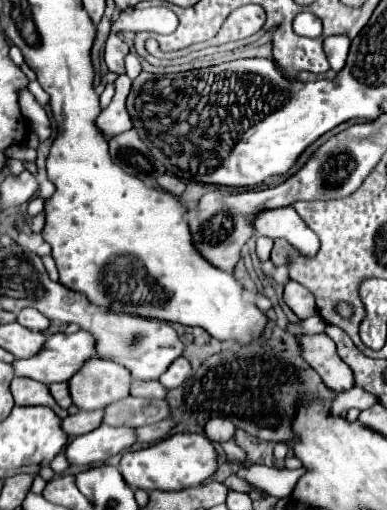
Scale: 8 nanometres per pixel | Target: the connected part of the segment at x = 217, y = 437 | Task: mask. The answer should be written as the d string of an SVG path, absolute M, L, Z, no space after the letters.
M215 417L205 423L203 431L211 441L229 441L235 435L235 425L229 419Z

